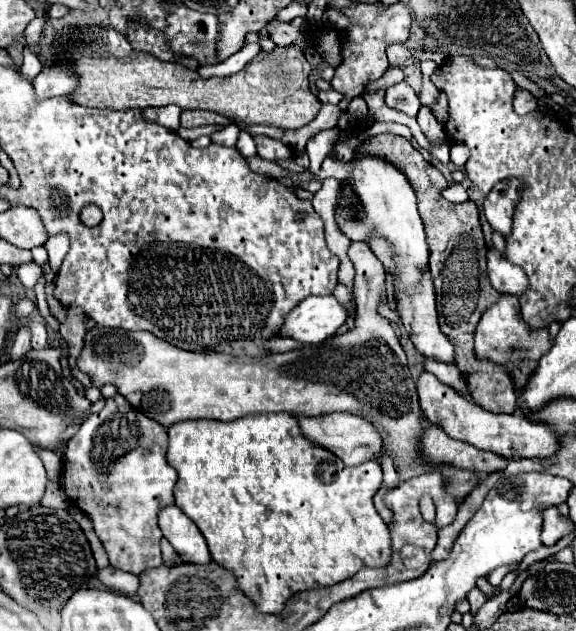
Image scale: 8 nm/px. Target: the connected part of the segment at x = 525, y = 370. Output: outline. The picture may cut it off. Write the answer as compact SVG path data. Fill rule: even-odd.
M503 294L479 320L479 326L475 330L475 354L479 358L489 358L495 364L503 364L511 370L515 378L515 386L521 388L529 372L537 366L537 360L551 348L551 338L547 328L540 329L539 332L531 332L529 326L521 318L521 306L517 296Z

